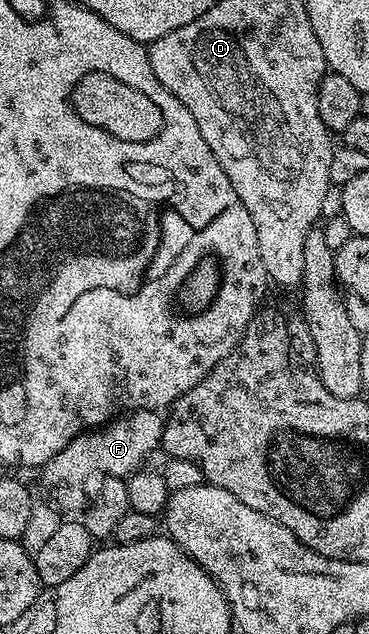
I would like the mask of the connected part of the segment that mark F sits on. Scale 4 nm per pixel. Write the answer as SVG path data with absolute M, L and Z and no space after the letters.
M137 409L115 417L97 429L80 433L50 462L44 464L40 472L44 486L51 488L57 482L78 481L80 477L90 480L96 474L126 478L147 461L145 458L155 447L158 448L161 445L163 432L163 417L153 409Z

